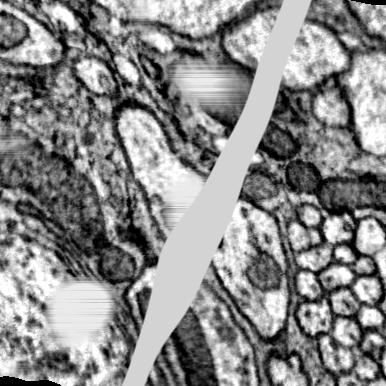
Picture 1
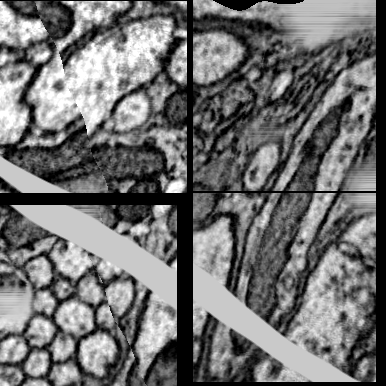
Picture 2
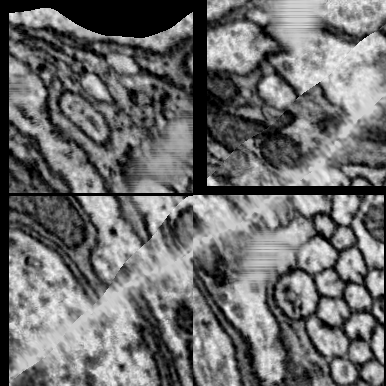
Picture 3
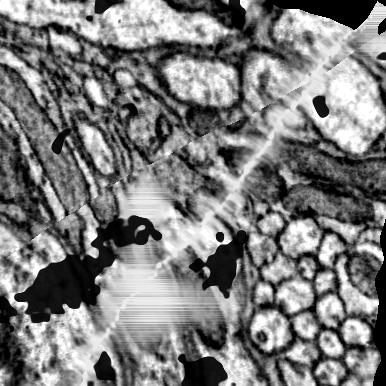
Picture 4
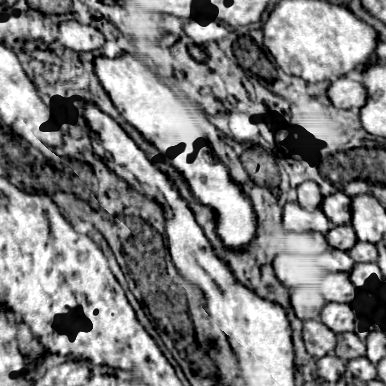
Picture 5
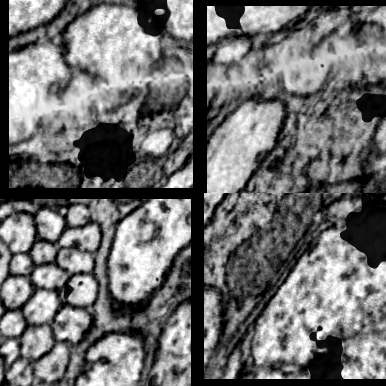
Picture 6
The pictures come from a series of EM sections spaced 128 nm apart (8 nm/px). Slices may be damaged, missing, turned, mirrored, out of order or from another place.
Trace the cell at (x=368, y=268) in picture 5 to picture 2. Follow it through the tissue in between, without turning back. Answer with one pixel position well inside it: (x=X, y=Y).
(x=40, y=331)

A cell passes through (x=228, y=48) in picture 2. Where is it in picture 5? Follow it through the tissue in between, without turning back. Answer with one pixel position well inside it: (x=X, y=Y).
(x=312, y=40)

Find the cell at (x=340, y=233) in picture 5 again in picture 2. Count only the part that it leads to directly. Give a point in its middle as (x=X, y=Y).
(x=62, y=289)

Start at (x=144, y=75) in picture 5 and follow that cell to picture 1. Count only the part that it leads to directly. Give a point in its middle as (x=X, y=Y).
(x=250, y=260)

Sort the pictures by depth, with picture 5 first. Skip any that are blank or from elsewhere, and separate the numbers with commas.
5, 6, 1, 3, 4, 2

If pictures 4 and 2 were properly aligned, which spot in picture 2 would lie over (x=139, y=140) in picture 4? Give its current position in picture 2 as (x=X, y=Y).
(x=238, y=128)

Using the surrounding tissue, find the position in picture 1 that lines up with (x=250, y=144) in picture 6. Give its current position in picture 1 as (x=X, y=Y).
(x=127, y=133)

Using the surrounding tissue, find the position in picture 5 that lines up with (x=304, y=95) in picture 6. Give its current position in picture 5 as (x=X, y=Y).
(x=95, y=63)

